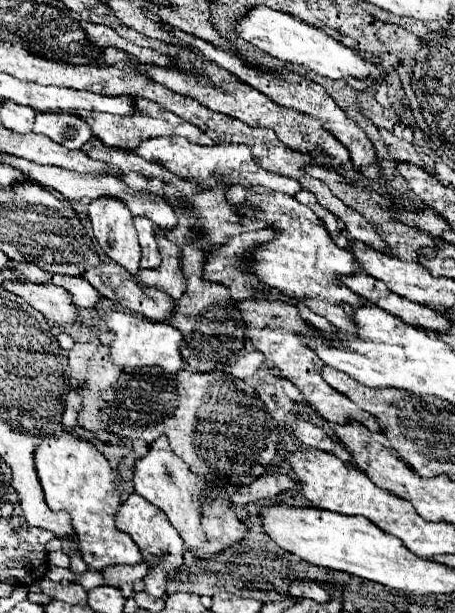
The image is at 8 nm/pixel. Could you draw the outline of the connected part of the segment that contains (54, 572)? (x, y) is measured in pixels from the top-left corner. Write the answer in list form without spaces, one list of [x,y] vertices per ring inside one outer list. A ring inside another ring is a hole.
[[[50,567],[46,571],[46,575],[52,579],[52,581],[62,581],[62,579],[68,579],[68,581],[74,581],[76,575],[70,571],[70,569],[62,569],[62,567]]]

